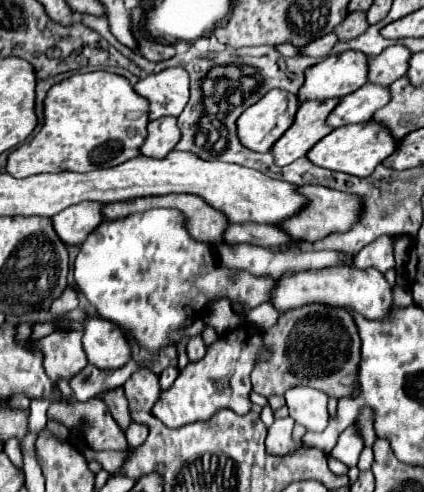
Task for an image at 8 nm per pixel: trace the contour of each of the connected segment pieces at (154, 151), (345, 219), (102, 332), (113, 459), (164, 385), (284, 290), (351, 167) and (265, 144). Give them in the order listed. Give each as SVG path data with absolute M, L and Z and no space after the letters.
M166 116L158 118L148 124L148 138L144 140L140 154L148 158L166 158L168 152L174 150L174 146L180 140L180 130L176 126L176 118Z
M316 184L300 186L298 192L302 192L302 196L308 198L306 208L302 208L302 212L298 212L298 216L290 216L290 220L286 220L286 224L278 224L278 228L282 228L282 232L290 232L290 236L294 236L294 240L314 242L318 238L324 238L330 232L346 232L346 230L350 230L350 224L354 224L360 216L358 212L362 210L362 202L358 200L358 196L350 196L350 194L330 190L324 186L316 186Z
M88 316L84 320L84 350L88 362L96 368L122 368L132 358L130 340L122 336L122 330L106 320Z
M80 446L78 448L86 460L96 460L102 464L102 468L110 474L118 472L118 468L122 468L122 464L126 462L126 456L130 456L130 450L124 450L124 452L94 452L92 448L88 446Z
M174 366L166 368L166 370L160 374L160 388L162 388L162 390L168 390L168 388L172 386L172 382L176 380L176 376L178 376L178 368L174 368Z
M338 264L334 268L322 268L322 270L306 270L296 274L286 274L278 280L278 286L270 300L280 312L300 308L312 302L318 304L330 304L330 306L348 306L362 314L364 318L386 318L394 306L392 302L392 286L386 282L386 278L374 270L358 270L354 266Z
M366 120L366 122L360 122L360 124L348 124L344 128L332 130L306 156L316 166L366 178L366 176L370 176L374 172L374 168L382 160L386 160L396 150L396 146L398 146L398 140L390 134L390 130L386 128L386 124L376 122L376 120L370 120L370 122Z
M270 90L238 118L240 142L254 152L270 152L274 142L292 126L298 106L296 94Z

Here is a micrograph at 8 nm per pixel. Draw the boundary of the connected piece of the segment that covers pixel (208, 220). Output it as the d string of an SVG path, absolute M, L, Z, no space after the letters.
M168 194L168 196L144 196L102 206L104 220L124 218L134 212L146 212L152 208L178 208L186 220L190 220L190 236L202 242L220 242L228 220L222 212L208 206L202 198L192 194Z

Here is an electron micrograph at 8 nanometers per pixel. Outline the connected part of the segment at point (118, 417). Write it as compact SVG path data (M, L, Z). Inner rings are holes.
M122 388L108 390L108 392L100 394L98 398L102 398L102 400L108 404L108 408L110 408L110 412L112 412L116 424L118 424L122 430L126 430L126 428L132 424L130 412L128 412L128 400L126 400Z

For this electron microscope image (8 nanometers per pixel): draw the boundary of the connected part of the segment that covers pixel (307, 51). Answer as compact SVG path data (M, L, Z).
M326 34L326 36L320 36L318 40L312 40L310 44L302 46L300 48L300 54L302 56L314 56L314 58L324 58L330 54L332 46L338 42L338 38L334 34Z

